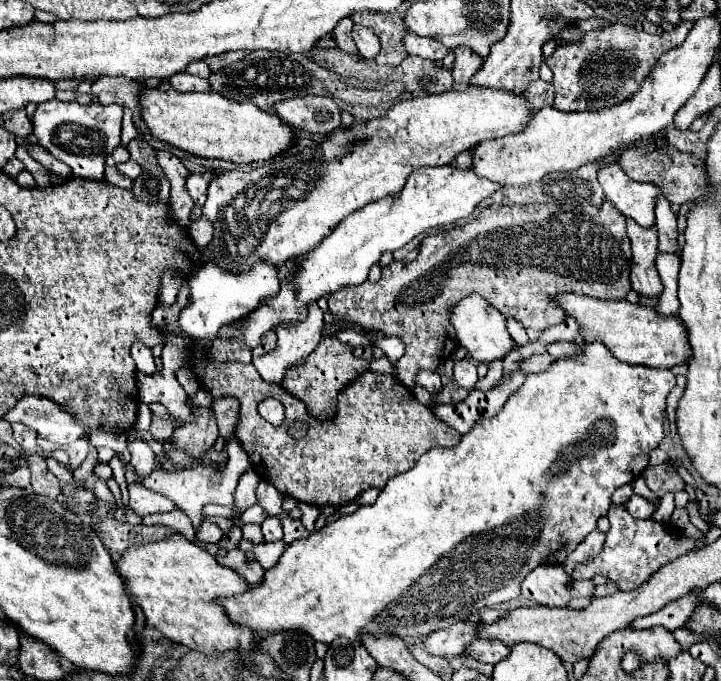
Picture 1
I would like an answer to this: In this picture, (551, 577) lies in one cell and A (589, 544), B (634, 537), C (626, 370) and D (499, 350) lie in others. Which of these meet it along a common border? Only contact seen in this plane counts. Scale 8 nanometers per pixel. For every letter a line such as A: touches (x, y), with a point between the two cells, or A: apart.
A: touches (565, 571)
B: touches (579, 579)
C: touches (535, 568)
D: apart

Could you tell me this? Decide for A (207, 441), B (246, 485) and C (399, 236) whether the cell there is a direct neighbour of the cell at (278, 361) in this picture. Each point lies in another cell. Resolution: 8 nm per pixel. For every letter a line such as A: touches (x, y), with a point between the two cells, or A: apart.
A: apart
B: apart
C: touches (296, 322)

